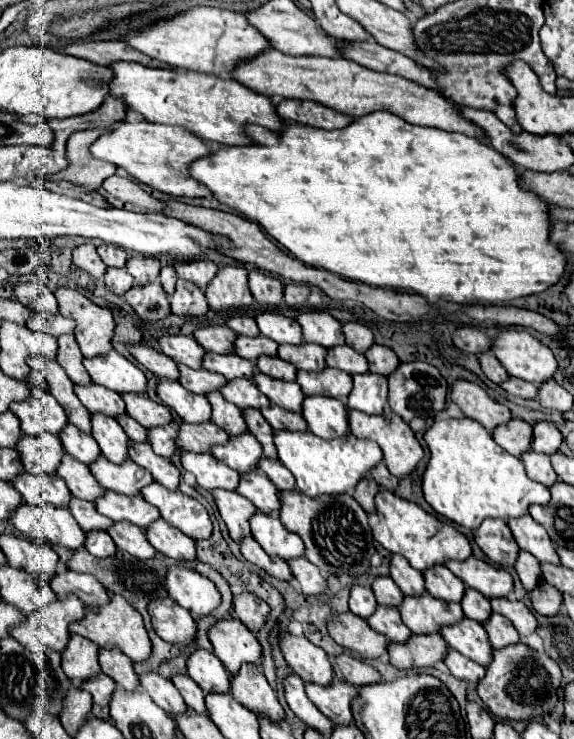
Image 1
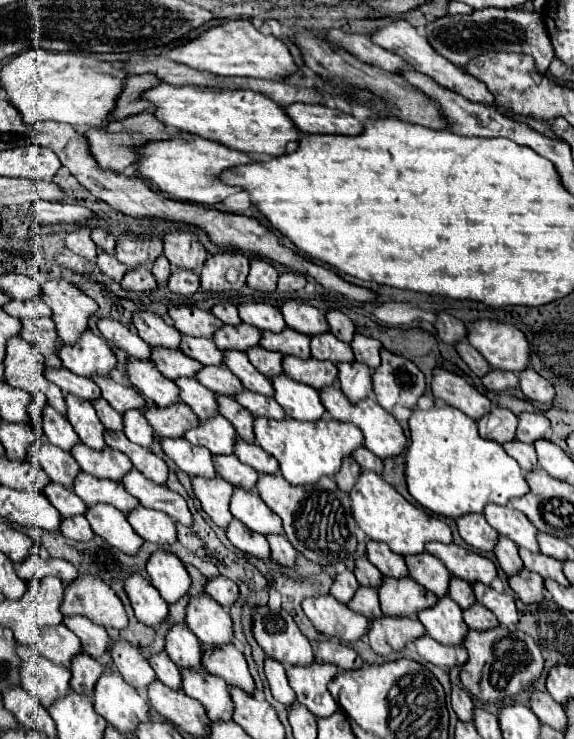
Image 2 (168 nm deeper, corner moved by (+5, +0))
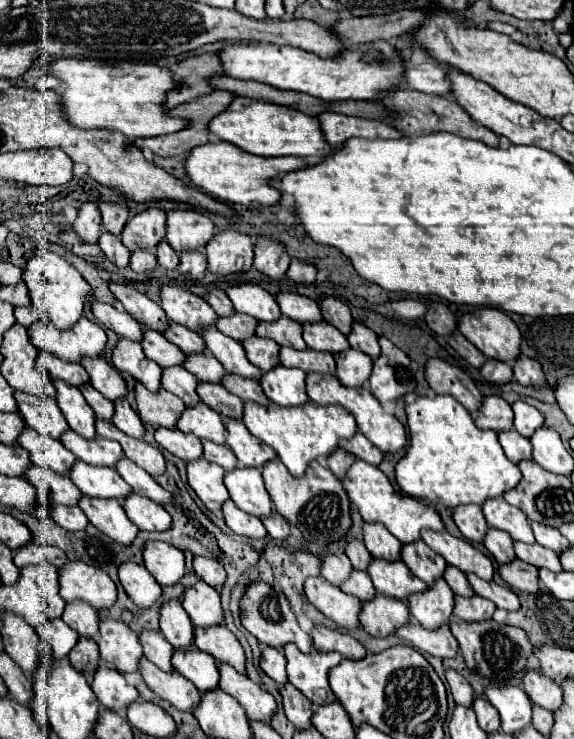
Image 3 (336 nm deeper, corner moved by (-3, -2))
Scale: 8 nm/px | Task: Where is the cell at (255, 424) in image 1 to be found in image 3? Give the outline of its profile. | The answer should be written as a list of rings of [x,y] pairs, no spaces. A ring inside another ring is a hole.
[[[199,383],[197,395],[201,397],[203,403],[213,407],[221,417],[241,419],[241,415],[243,415],[243,401],[237,395],[231,395],[219,383]]]

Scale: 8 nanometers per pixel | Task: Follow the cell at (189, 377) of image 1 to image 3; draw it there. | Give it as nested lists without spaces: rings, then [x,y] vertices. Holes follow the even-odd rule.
[[[143,325],[141,347],[143,347],[143,353],[155,363],[159,363],[161,367],[183,365],[185,361],[185,353],[179,347],[173,347],[173,343],[169,343],[159,331],[149,329],[147,325]]]

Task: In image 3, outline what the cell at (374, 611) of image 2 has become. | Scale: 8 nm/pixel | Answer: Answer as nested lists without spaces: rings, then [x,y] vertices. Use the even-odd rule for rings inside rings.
[[[353,569],[351,575],[339,587],[341,587],[341,591],[345,591],[349,595],[355,595],[361,601],[371,599],[371,595],[377,593],[371,579],[369,579],[369,575],[367,575],[367,571],[357,571],[357,569]]]

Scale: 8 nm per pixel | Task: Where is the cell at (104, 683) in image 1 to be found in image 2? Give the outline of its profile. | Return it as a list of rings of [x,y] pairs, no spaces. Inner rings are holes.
[[[81,653],[81,657],[77,657],[77,661],[73,661],[73,665],[71,665],[71,673],[73,673],[71,689],[79,695],[93,697],[95,683],[103,673],[101,665],[97,661],[93,661],[93,657],[89,657],[87,653]]]

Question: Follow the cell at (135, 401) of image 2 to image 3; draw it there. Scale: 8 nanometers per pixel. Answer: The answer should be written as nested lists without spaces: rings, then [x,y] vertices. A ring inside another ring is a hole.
[[[85,357],[81,359],[81,365],[89,373],[91,385],[107,399],[115,401],[127,395],[127,387],[121,373],[113,365],[109,365],[103,357]]]

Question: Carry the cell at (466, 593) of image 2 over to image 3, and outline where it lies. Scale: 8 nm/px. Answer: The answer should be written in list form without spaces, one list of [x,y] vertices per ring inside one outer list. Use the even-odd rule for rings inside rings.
[[[447,567],[445,573],[443,573],[443,579],[449,583],[449,587],[457,595],[461,595],[461,597],[471,597],[473,595],[473,589],[469,587],[469,581],[467,581],[463,571],[457,571],[455,567]]]

